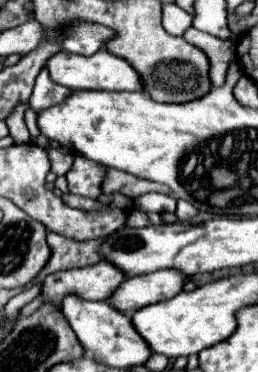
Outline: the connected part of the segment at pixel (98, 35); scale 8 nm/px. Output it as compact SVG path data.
M74 23L64 31L62 49L78 55L94 55L114 33L102 25Z

